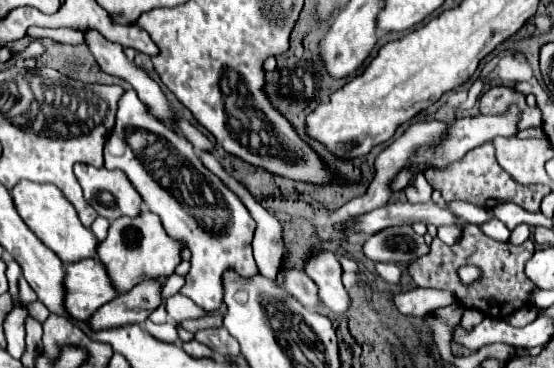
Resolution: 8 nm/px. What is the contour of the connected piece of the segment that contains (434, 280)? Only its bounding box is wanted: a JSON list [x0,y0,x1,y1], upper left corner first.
[408,223,534,315]

